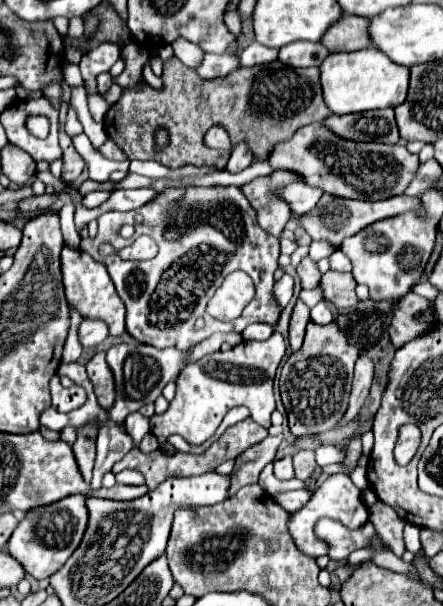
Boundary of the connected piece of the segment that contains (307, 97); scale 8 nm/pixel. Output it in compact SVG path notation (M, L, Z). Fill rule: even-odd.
M130 41L122 49L122 59L126 67L116 77L116 83L124 87L124 95L108 109L104 127L108 137L124 149L128 159L154 159L170 169L178 169L188 163L224 169L230 151L206 149L202 143L204 131L222 123L228 129L232 143L246 141L254 157L262 161L276 143L290 139L296 129L322 121L330 115L322 97L320 69L316 67L296 69L274 61L254 65L252 69L238 69L226 79L206 81L196 71L186 69L186 65L172 55L170 61L164 61L164 87L152 89L138 87L142 79L142 65L146 63L146 45ZM158 127L166 127L170 131L170 145L160 153L154 151L154 129Z

